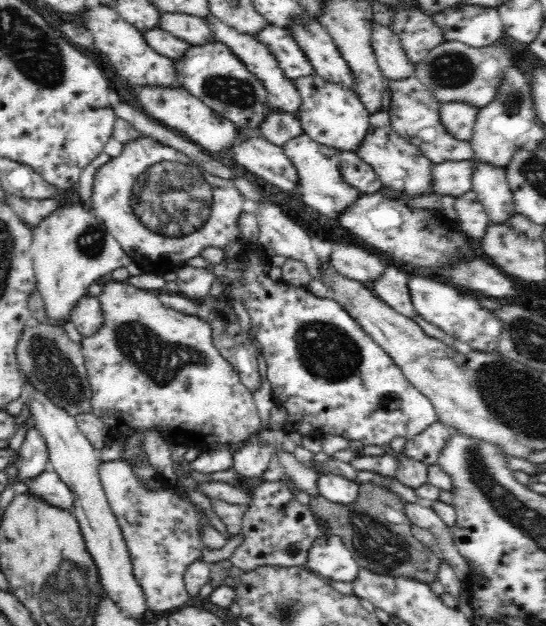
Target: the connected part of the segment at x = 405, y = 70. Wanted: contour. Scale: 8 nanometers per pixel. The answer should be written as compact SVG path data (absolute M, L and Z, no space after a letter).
M374 22L371 45L377 67L385 80L399 83L416 77L417 62L404 50L400 37L391 29Z

